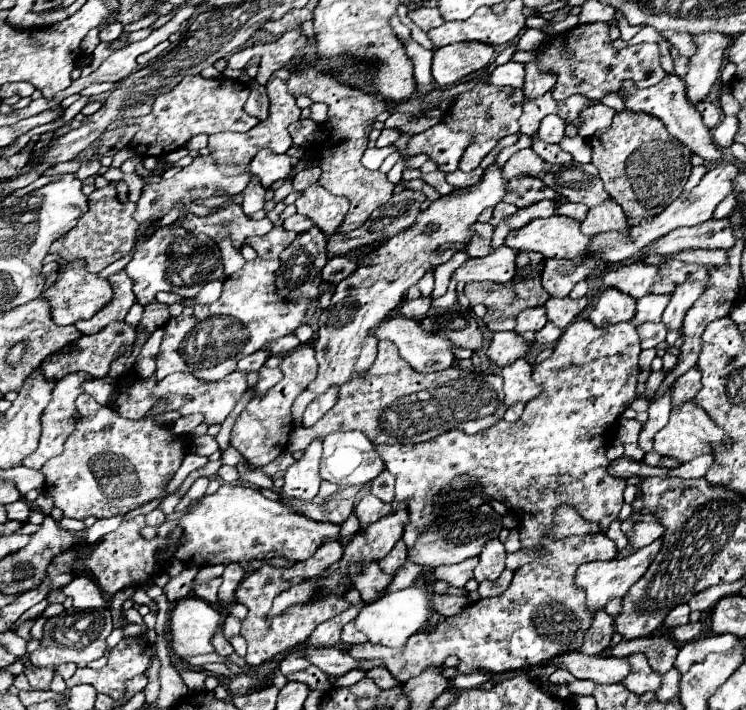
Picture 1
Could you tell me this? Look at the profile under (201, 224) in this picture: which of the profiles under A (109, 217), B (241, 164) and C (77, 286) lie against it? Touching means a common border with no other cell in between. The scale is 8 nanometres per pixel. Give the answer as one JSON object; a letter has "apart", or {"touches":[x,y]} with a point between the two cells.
{"A":"apart","B":"apart","C":"apart"}

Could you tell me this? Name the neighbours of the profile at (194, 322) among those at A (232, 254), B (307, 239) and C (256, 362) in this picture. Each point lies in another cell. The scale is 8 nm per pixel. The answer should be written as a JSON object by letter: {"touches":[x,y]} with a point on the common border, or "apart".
{"A":{"touches":[237,270]},"B":{"touches":[280,295]},"C":{"touches":[247,355]}}

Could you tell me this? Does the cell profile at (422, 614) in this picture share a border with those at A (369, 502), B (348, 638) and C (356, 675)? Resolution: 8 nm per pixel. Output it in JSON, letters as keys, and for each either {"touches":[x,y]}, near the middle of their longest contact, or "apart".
{"A":"apart","B":{"touches":[359,630]},"C":"apart"}

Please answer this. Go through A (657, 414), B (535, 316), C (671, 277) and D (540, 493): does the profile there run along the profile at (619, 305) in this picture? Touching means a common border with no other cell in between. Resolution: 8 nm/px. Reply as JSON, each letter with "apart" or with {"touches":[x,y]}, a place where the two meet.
{"A":"apart","B":"apart","C":"apart","D":{"touches":[606,325]}}

